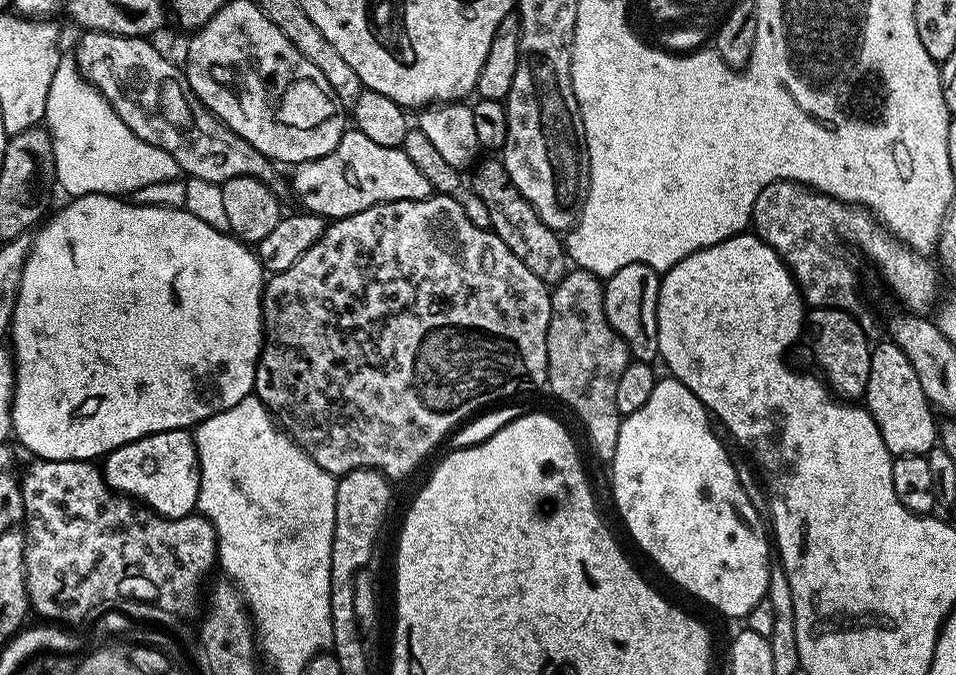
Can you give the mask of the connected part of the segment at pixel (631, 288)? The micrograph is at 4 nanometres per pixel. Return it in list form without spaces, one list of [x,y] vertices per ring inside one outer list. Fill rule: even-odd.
[[[631,264],[622,266],[622,270],[603,281],[606,318],[622,342],[626,342],[632,360],[652,362],[659,357],[656,311],[661,279],[661,273],[654,271],[649,264]]]

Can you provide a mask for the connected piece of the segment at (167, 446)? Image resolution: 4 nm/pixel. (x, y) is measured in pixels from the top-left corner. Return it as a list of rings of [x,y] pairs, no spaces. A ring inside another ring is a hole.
[[[175,428],[165,432],[155,432],[146,438],[138,438],[126,446],[118,446],[102,460],[104,480],[116,492],[131,496],[133,500],[151,508],[168,520],[191,516],[197,511],[196,503],[200,493],[200,463],[196,449],[195,435],[189,429]]]

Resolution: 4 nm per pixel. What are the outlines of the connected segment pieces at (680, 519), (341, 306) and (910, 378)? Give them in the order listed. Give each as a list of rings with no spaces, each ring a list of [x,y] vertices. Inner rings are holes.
[[[657,379],[646,406],[620,421],[618,446],[610,462],[616,508],[633,542],[682,591],[697,596],[702,603],[717,608],[724,616],[747,618],[750,610],[754,610],[754,606],[768,594],[774,567],[769,529],[765,521],[764,524],[760,521],[757,505],[746,494],[736,473],[737,465],[732,464],[723,442],[716,437],[708,409],[683,382],[667,379]]]
[[[386,202],[385,204],[375,204],[366,210],[362,210],[358,214],[350,214],[341,220],[333,220],[325,227],[322,238],[318,238],[318,242],[314,242],[314,246],[310,246],[310,250],[306,250],[306,254],[302,254],[302,258],[298,258],[298,262],[294,262],[294,266],[290,266],[290,270],[282,270],[281,272],[271,273],[267,277],[264,285],[264,346],[260,350],[260,360],[256,363],[256,386],[254,395],[256,395],[272,413],[277,425],[283,431],[287,432],[288,437],[304,451],[307,456],[318,466],[322,466],[322,470],[326,470],[332,476],[337,478],[346,475],[350,470],[358,470],[359,468],[373,468],[387,476],[389,481],[397,482],[403,476],[408,476],[428,455],[432,452],[432,447],[451,430],[455,424],[460,424],[467,418],[471,412],[476,412],[479,408],[484,408],[487,404],[492,404],[495,400],[500,400],[503,396],[512,396],[519,390],[523,384],[541,384],[543,385],[548,378],[548,359],[546,358],[546,334],[550,326],[550,314],[552,313],[552,297],[550,295],[549,285],[543,280],[539,280],[534,274],[530,274],[530,270],[526,270],[526,265],[519,258],[514,258],[514,253],[510,251],[510,246],[506,246],[506,242],[502,242],[502,238],[498,238],[496,233],[489,229],[479,229],[474,226],[464,216],[396,216],[396,202]]]
[[[885,342],[885,344],[875,345],[872,348],[870,382],[866,382],[866,390],[862,400],[882,434],[882,442],[886,442],[886,446],[893,457],[927,456],[930,449],[937,447],[937,413],[922,390],[922,382],[918,382],[918,374],[914,374],[914,366],[910,366],[910,358],[906,358],[906,354],[902,354],[902,350],[896,344]]]

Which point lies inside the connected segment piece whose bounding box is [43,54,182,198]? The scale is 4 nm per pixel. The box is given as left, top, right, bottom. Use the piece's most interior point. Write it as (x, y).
(95, 152)

